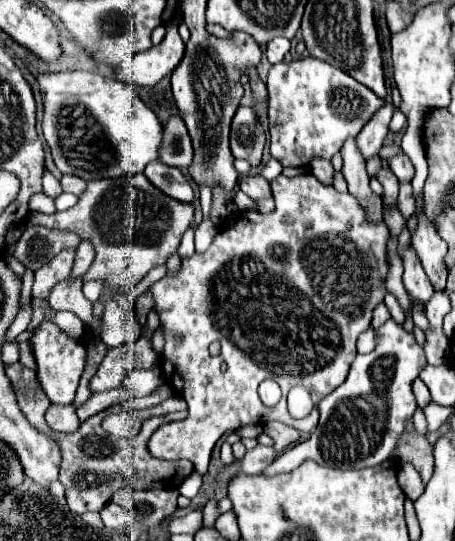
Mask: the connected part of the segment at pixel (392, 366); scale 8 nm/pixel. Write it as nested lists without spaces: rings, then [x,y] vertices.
[[[393,319],[375,329],[375,341],[375,349],[369,355],[357,355],[347,379],[319,403],[321,419],[311,437],[287,447],[261,475],[293,471],[305,459],[339,469],[375,467],[389,459],[401,439],[405,421],[411,419],[417,409],[411,383],[419,377],[419,369],[427,365],[427,359],[413,331],[405,331],[403,325]]]

